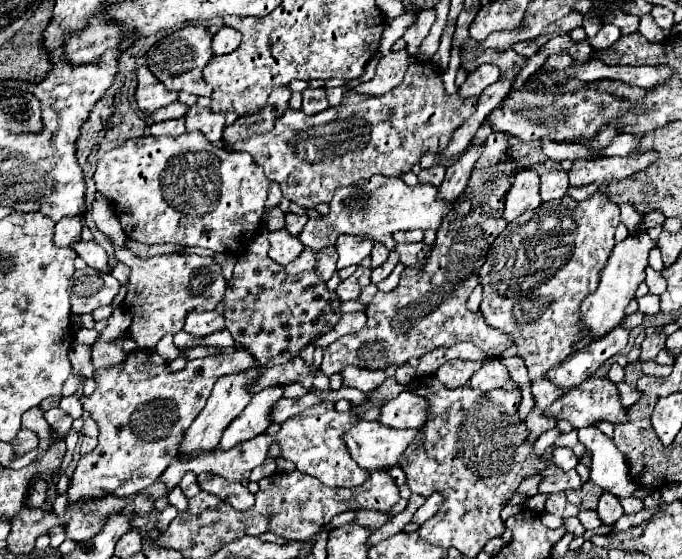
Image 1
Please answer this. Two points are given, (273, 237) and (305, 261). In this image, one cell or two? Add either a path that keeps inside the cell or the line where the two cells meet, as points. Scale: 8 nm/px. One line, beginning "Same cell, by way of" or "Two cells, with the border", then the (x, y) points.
Two cells, with the border (285, 267), (288, 264), (290, 264), (292, 260), (298, 258), (298, 256), (300, 256), (302, 250), (304, 250), (305, 247)

